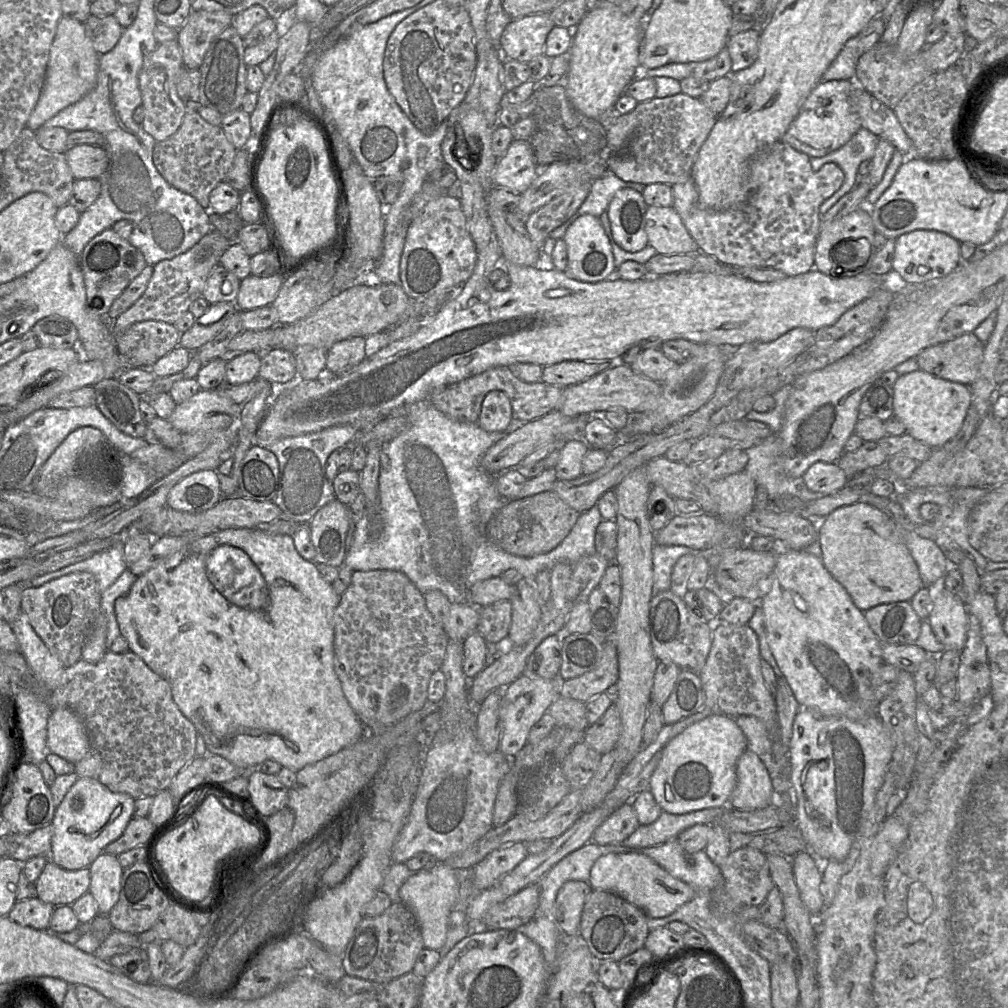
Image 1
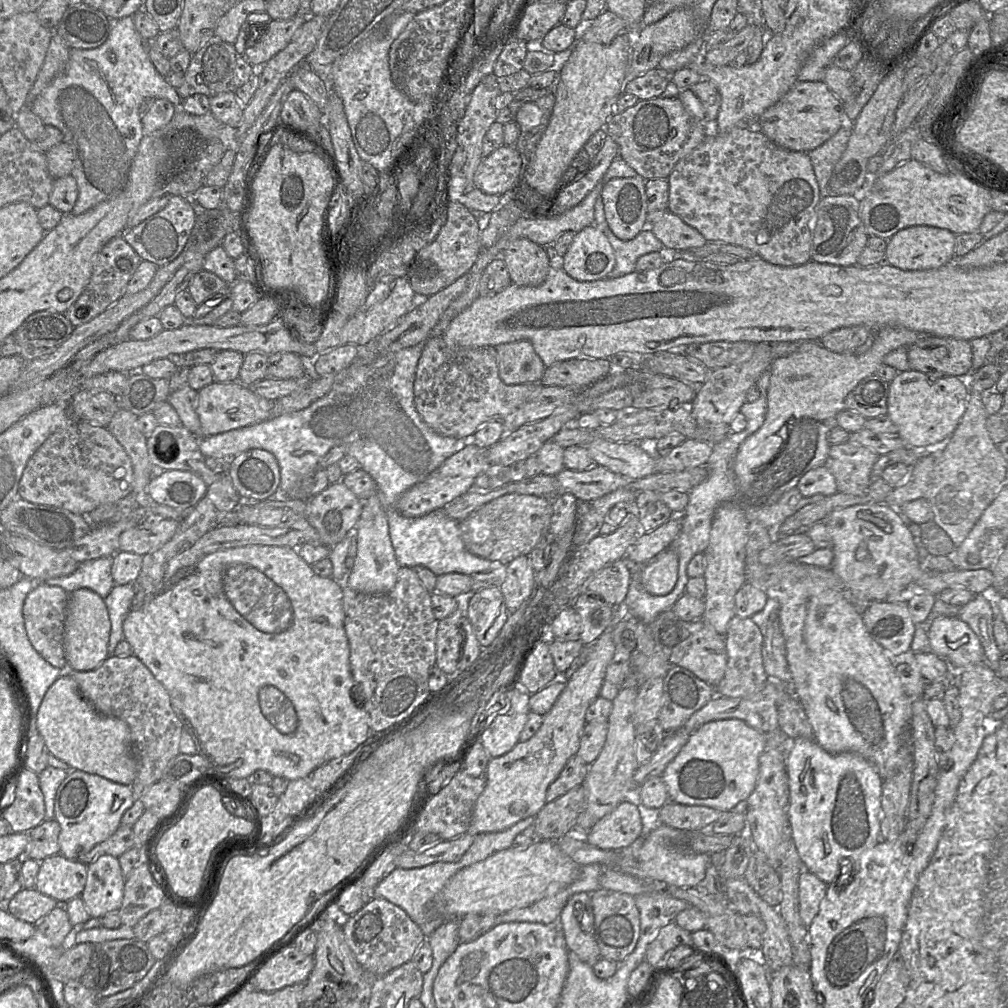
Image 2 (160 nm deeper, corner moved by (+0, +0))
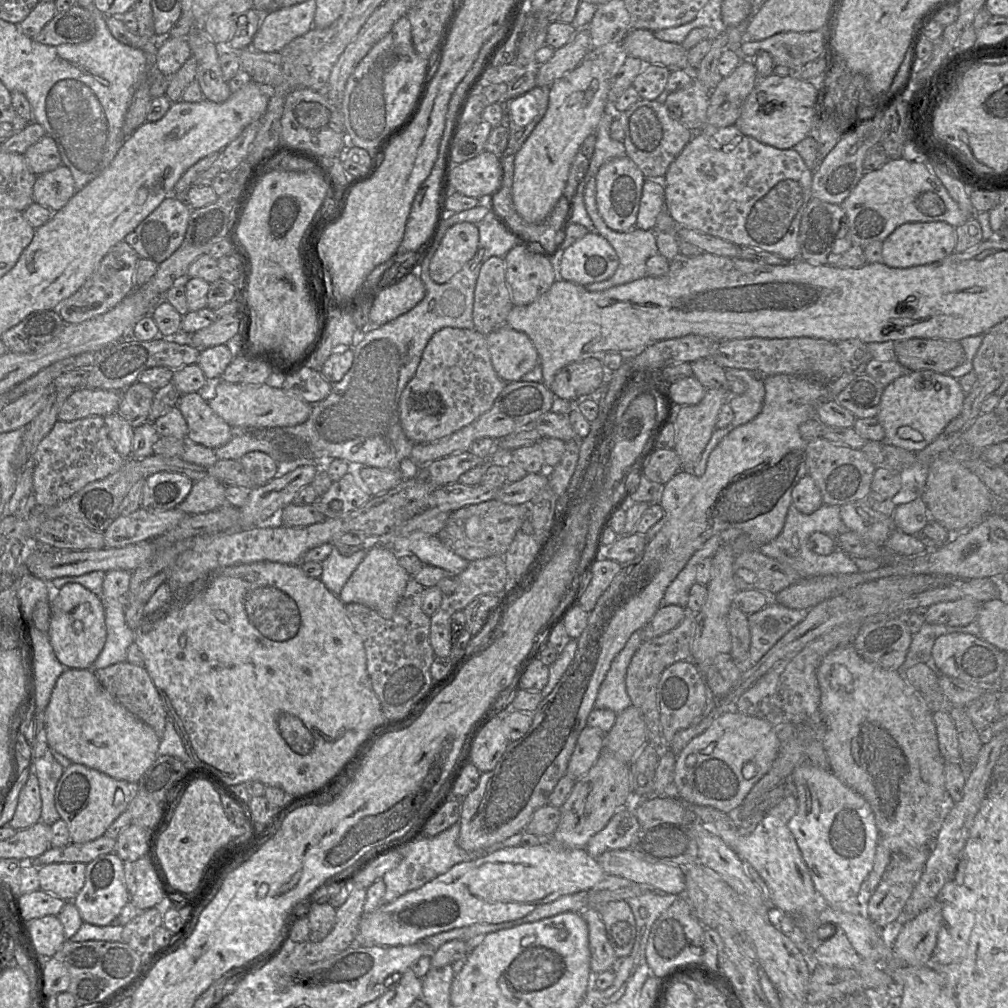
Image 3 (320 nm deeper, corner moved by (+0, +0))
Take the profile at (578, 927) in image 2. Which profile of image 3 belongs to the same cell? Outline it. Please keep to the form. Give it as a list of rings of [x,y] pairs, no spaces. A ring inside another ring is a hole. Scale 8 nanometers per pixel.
[[[587,907],[580,913],[588,927],[592,975],[606,970],[614,970],[618,964],[618,958],[606,937],[605,926],[597,908]]]

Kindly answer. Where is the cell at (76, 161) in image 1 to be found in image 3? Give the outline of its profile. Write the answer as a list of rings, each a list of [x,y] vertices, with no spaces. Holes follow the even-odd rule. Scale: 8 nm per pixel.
[[[48,135],[31,145],[23,156],[30,171],[36,176],[52,171],[62,165],[57,144]]]

